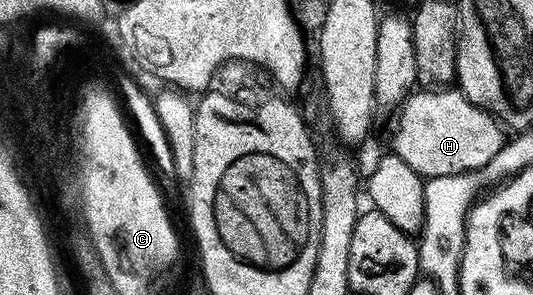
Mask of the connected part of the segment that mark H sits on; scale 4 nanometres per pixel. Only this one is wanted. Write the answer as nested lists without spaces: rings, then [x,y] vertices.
[[[452,86],[413,91],[400,105],[398,115],[391,151],[423,178],[478,171],[487,166],[506,142],[500,121],[471,104]]]

